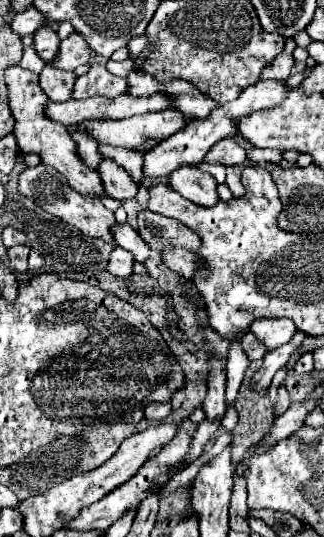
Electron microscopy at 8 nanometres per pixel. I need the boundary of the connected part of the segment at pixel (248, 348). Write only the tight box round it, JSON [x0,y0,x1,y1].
[241,331,265,361]

